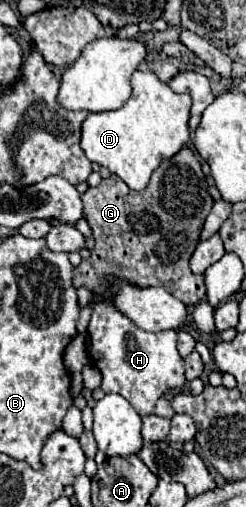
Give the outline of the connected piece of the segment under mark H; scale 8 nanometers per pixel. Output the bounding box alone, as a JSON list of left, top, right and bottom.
[88,301,184,417]

